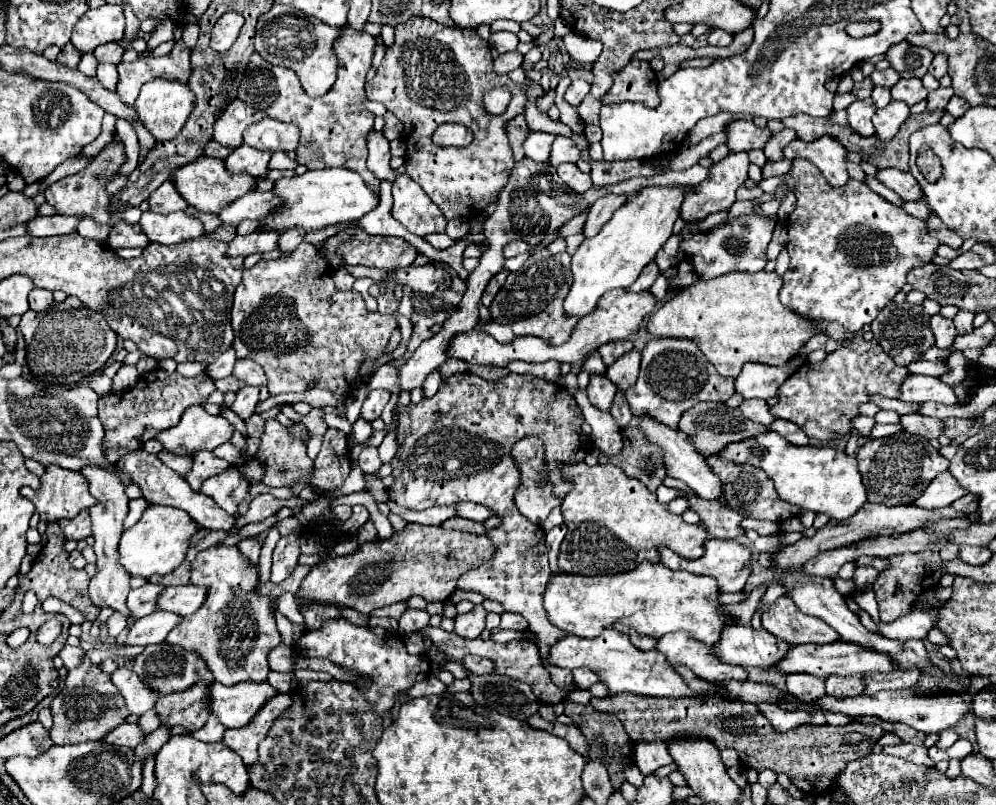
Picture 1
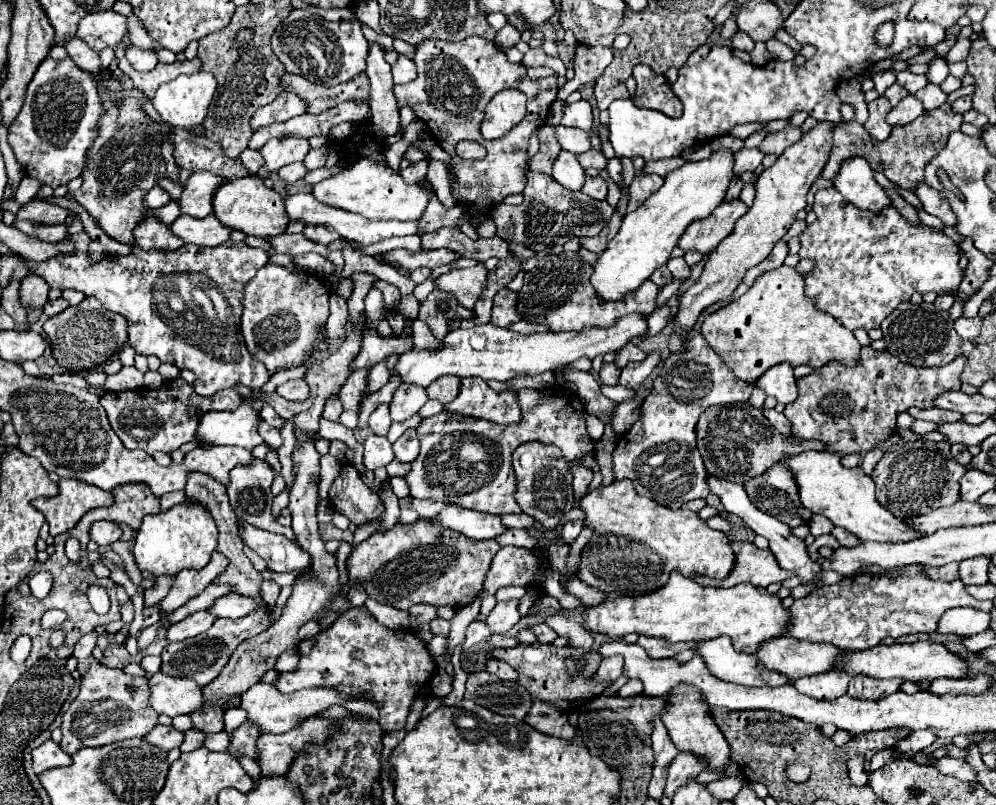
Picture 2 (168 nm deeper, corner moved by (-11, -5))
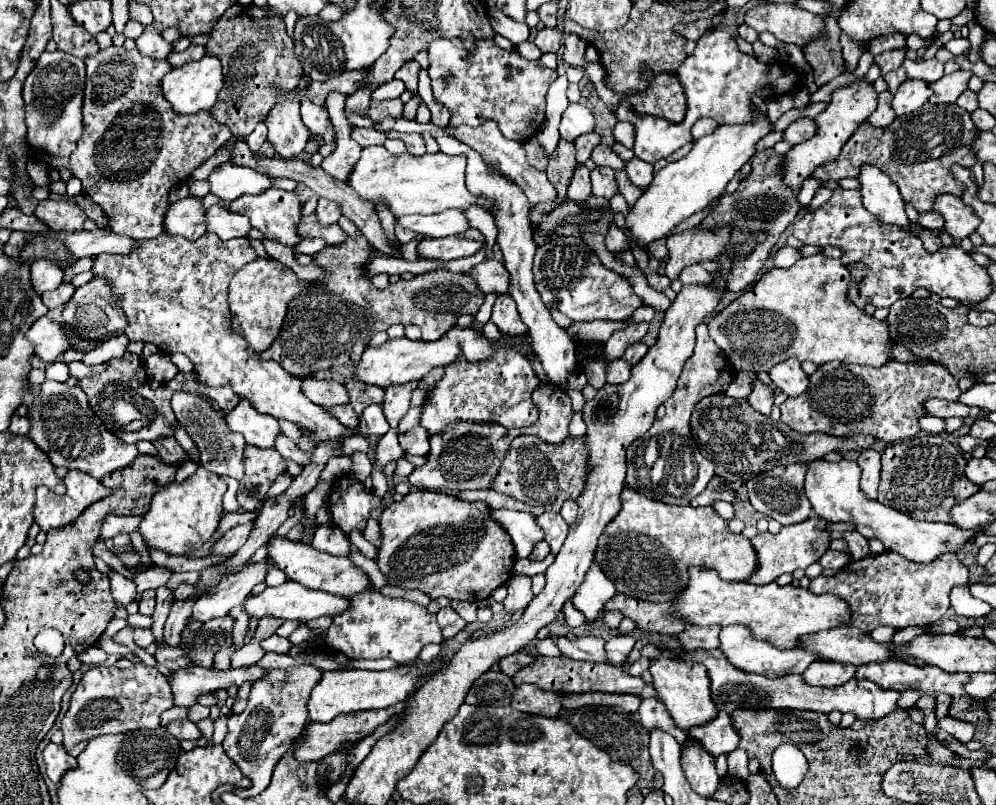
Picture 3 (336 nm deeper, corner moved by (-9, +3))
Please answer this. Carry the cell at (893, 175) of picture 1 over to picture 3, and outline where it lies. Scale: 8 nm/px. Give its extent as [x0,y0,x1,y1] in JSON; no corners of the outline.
[934,196,980,240]

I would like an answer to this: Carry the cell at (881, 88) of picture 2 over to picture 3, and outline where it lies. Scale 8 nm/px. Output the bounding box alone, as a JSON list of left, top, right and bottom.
[874,50,906,74]

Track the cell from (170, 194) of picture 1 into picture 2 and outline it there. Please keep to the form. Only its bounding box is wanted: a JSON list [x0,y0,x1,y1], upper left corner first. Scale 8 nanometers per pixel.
[178,172,222,218]

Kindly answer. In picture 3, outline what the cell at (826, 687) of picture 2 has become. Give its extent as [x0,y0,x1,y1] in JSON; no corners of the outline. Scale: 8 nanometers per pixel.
[802,660,856,688]

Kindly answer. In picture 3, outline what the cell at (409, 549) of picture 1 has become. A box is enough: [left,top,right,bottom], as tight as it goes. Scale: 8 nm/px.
[378,490,516,602]

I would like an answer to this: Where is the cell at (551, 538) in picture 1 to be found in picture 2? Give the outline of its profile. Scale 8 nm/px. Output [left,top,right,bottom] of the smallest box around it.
[562,522,582,544]

